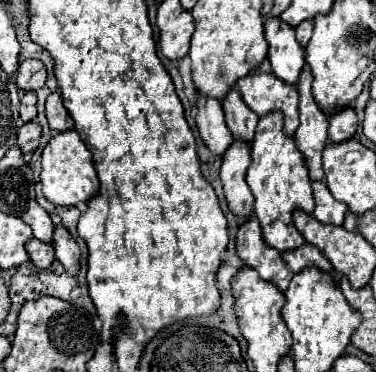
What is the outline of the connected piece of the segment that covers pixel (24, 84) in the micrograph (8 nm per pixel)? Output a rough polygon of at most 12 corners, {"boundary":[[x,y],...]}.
{"boundary":[[22,60],[16,72],[20,90],[38,90],[46,82],[40,60]]}

